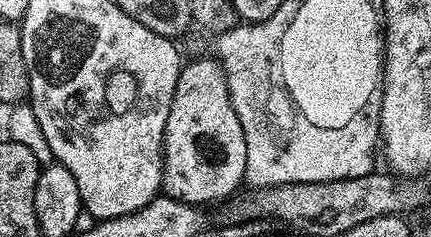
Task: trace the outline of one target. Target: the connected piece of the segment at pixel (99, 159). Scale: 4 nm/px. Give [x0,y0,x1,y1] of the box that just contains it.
[29,20,181,220]

